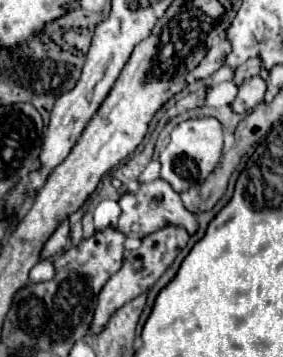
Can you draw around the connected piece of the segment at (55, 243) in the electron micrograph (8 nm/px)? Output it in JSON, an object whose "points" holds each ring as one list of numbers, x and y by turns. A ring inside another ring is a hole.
{"points":[[63,220,59,224,59,228,51,234,51,238,45,242,45,246,41,250,41,260,51,258,53,254,63,252,65,250,65,244,67,244,67,234,69,234,69,220]]}

